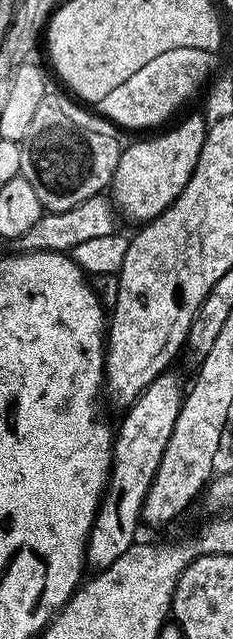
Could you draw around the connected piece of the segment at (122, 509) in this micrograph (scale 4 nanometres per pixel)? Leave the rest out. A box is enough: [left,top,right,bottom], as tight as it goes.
[86,370,184,572]

